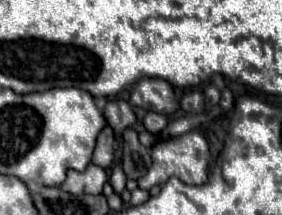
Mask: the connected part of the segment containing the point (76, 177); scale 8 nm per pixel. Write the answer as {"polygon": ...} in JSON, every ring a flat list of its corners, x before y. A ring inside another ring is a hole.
{"polygon":[[89,164,85,172,67,172,67,180,61,184,61,188,71,194,101,194,105,182,105,170,97,164]]}

